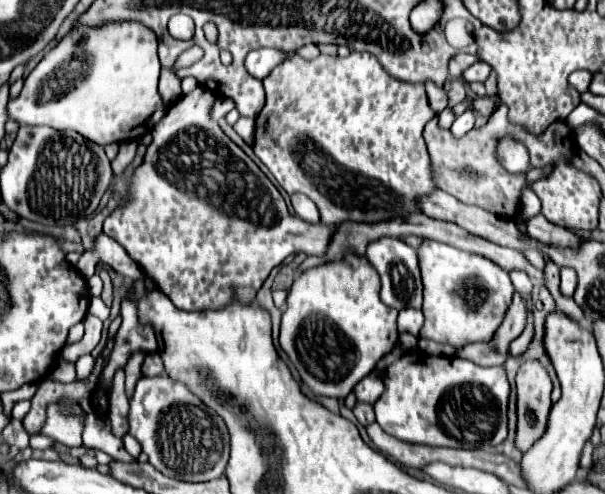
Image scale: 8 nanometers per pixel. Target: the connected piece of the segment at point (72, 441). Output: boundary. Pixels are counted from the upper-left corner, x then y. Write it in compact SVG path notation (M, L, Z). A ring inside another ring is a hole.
M55 404L47 406L47 418L45 428L39 430L39 434L53 438L59 444L65 444L69 448L81 446L81 416L79 414L59 414Z

